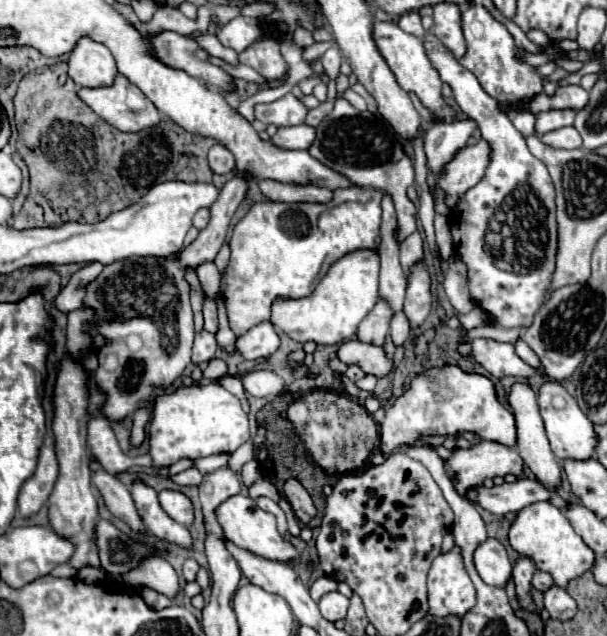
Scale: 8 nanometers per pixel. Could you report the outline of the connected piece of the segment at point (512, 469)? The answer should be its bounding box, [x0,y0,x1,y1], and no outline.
[445,441,523,493]

